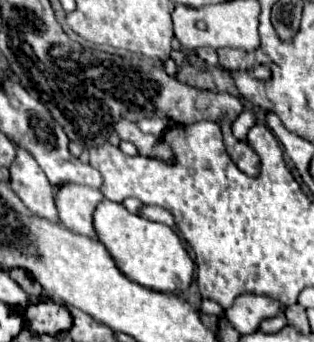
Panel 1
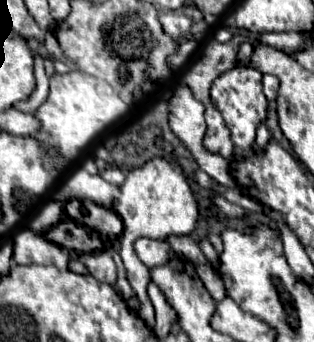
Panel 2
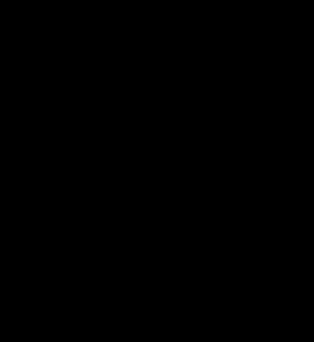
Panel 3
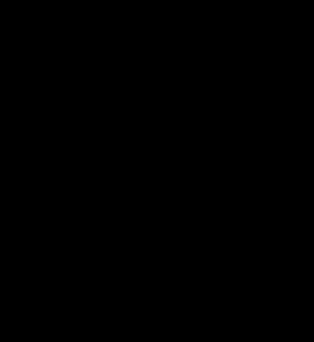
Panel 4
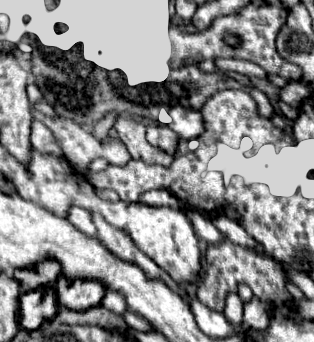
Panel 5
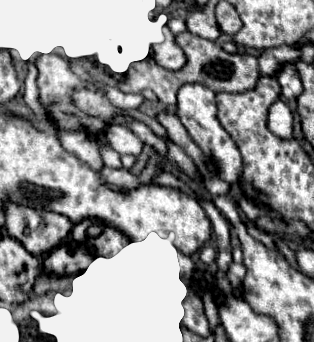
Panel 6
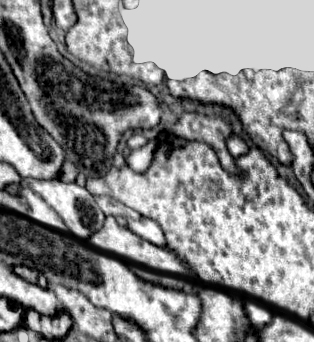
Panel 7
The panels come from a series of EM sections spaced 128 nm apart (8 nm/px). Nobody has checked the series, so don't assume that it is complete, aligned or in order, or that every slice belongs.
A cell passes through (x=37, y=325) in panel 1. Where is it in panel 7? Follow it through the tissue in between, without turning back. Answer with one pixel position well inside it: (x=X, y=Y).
(x=52, y=329)

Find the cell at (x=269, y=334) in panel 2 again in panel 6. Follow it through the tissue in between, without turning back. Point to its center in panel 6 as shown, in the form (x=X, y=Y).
(x=255, y=334)

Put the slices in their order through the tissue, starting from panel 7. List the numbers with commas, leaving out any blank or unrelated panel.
7, 1, 5, 6, 2

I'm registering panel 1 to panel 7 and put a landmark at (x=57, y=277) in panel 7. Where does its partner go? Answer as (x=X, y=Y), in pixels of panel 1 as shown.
(x=47, y=285)

